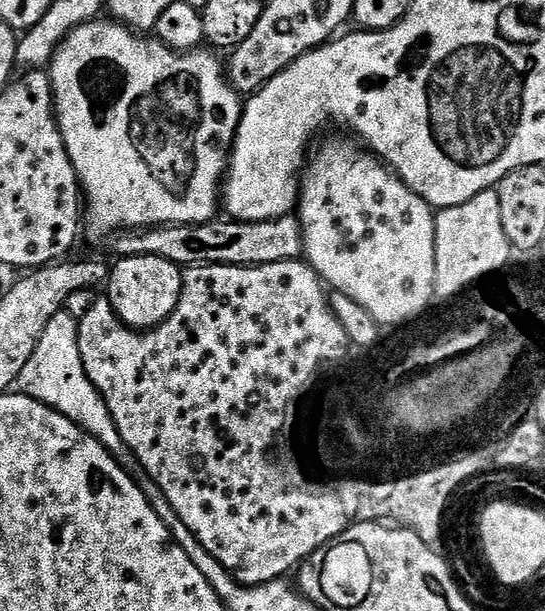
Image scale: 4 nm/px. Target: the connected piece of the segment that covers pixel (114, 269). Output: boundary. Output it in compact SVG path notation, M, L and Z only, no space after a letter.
M124 256L114 263L109 268L105 296L119 319L136 330L150 330L165 322L179 304L184 269L160 256Z

